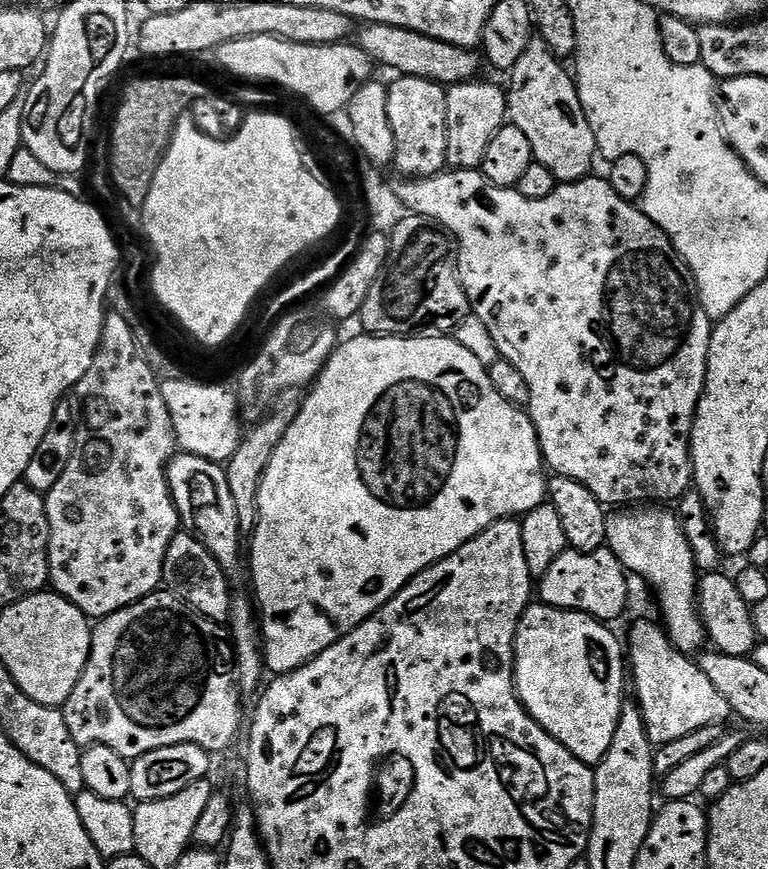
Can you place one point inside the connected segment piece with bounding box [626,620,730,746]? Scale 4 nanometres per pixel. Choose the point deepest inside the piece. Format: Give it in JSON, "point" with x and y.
{"point":[677,698]}

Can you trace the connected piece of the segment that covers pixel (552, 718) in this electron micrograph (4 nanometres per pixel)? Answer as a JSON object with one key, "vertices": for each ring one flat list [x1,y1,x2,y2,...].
{"vertices":[[539,602,524,611,520,625,516,627,514,679,520,703,529,716,533,716,559,744,566,746,566,750,592,762,599,761,608,747,617,743,616,727,620,724,620,711,624,708,626,652,621,637,619,640,608,628,611,627,607,623,584,612,549,608]]}

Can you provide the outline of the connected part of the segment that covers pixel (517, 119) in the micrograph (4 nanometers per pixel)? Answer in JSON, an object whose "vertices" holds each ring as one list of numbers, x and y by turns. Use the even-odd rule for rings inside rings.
{"vertices":[[527,52,522,58,523,60,544,60,544,64,540,64,540,76,536,76,536,64,532,64,532,72,524,72,524,76,528,76,528,80,520,80,520,72,509,69,509,84,506,84,505,93,507,98,507,121,514,125,516,129,521,130,522,134,529,139,533,161,551,170,559,183,583,180,593,171,592,164,596,162,598,153,594,130,586,121,585,111,582,110,573,75,562,68,554,70,556,60,551,53],[520,84,532,84,532,92,524,92,524,88,520,88]]}

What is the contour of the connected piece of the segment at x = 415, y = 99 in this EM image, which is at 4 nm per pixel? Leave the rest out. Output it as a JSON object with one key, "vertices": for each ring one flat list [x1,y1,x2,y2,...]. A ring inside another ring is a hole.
{"vertices":[[397,75,393,84,387,85,386,114,390,118,390,130,394,130,394,150,397,168,404,178,436,176,445,171,446,158,446,102,445,85,435,84,426,78]]}

